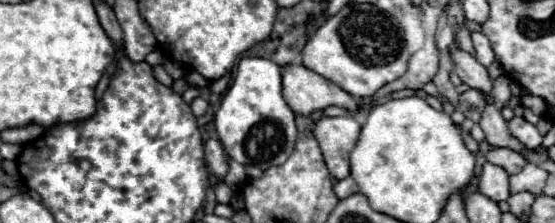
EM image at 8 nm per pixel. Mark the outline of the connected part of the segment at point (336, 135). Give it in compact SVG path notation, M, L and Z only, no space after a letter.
M353 115L321 117L315 123L315 137L323 151L329 173L335 179L349 177L349 153L355 147L361 125Z

